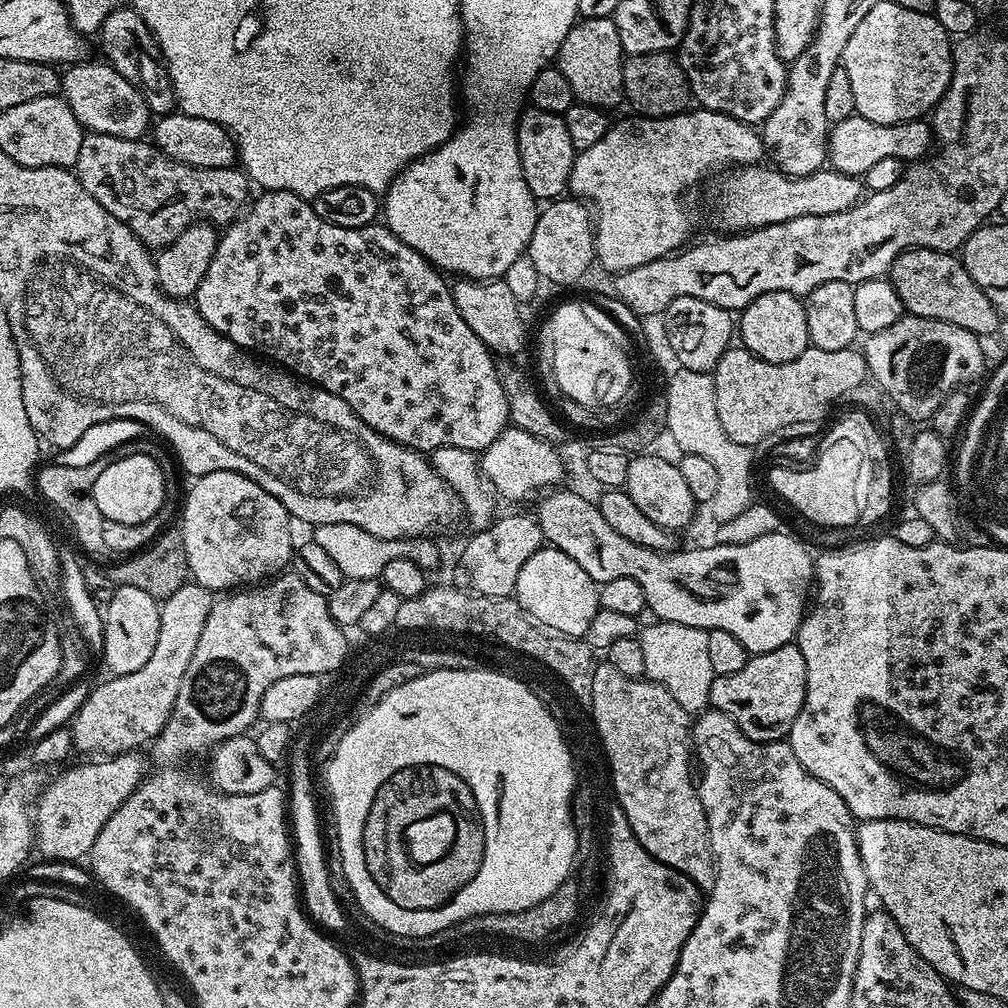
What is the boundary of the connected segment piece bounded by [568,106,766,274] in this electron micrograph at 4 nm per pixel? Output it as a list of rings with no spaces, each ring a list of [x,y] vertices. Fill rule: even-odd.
[[[696,106],[673,116],[632,114],[629,120],[620,120],[617,124],[615,121],[594,146],[576,153],[568,179],[571,195],[587,202],[594,213],[595,263],[601,264],[609,274],[615,274],[681,251],[689,243],[688,235],[692,232],[688,195],[711,172],[723,173],[733,166],[758,164],[765,159],[763,156],[766,156],[766,147],[761,133],[753,125],[709,108]]]

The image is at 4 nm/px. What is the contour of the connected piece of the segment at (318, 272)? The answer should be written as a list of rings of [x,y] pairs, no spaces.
[[[264,190],[259,195],[257,200],[255,197],[244,211],[220,232],[220,241],[214,250],[210,270],[206,270],[206,278],[202,278],[196,291],[196,309],[202,314],[202,318],[206,318],[210,327],[219,336],[229,336],[236,343],[236,347],[251,350],[283,366],[299,379],[342,398],[342,402],[346,402],[346,406],[354,410],[361,424],[370,426],[380,436],[390,438],[416,452],[431,454],[440,448],[461,448],[480,454],[491,446],[510,424],[503,382],[497,372],[498,364],[493,353],[488,351],[482,338],[478,338],[478,334],[474,334],[474,330],[466,326],[462,314],[458,314],[458,306],[452,297],[449,281],[444,281],[447,279],[432,267],[425,256],[406,246],[406,242],[399,240],[383,223],[373,222],[361,228],[343,228],[318,218],[311,203],[298,194],[290,194],[286,190]]]

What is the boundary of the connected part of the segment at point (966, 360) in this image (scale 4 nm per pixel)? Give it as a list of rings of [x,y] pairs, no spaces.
[[[906,314],[894,326],[886,326],[886,330],[873,332],[862,345],[864,360],[868,364],[871,379],[880,385],[897,409],[910,416],[912,420],[927,421],[942,406],[942,402],[950,393],[961,386],[968,386],[984,372],[984,348],[981,337],[962,326],[954,326],[950,322],[931,320]]]

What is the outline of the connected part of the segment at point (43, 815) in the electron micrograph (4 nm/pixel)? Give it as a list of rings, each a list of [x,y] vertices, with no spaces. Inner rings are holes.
[[[140,750],[84,763],[88,764],[74,765],[57,780],[49,779],[34,805],[34,844],[38,852],[52,860],[85,859],[91,853],[94,838],[102,834],[102,826],[110,822],[110,814],[134,794],[150,771],[149,761]]]

